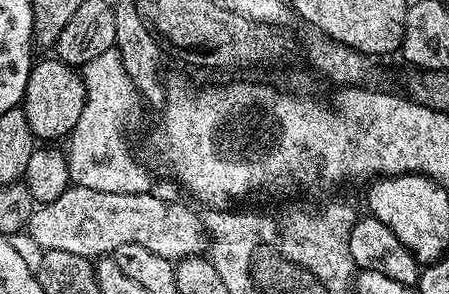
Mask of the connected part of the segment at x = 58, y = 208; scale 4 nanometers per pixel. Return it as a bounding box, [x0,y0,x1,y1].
[26,185,205,262]

